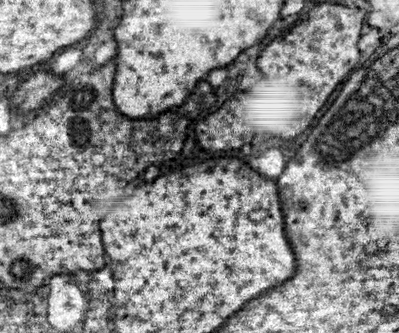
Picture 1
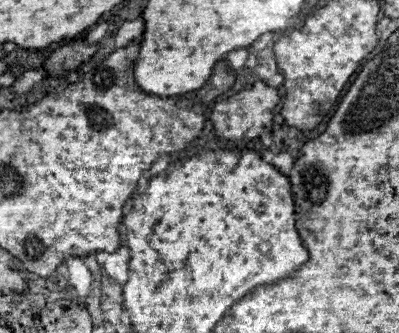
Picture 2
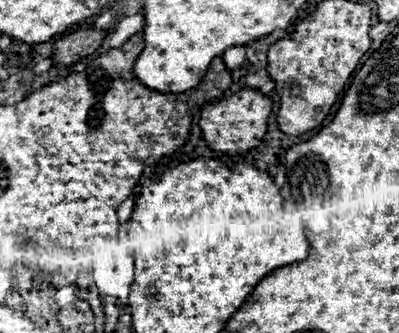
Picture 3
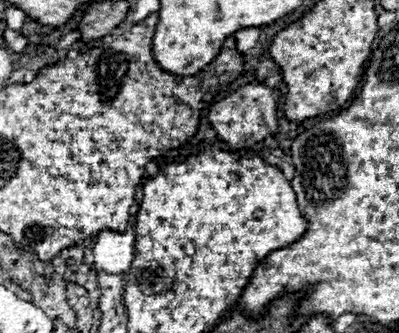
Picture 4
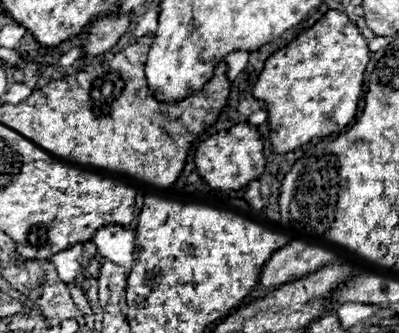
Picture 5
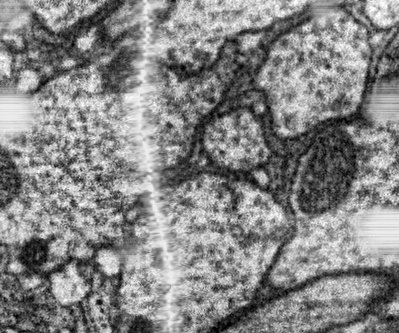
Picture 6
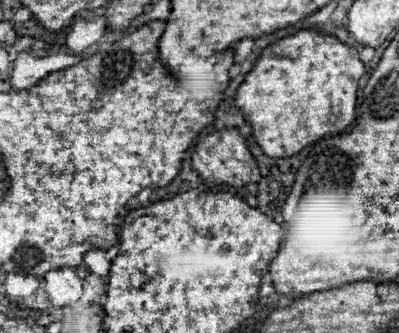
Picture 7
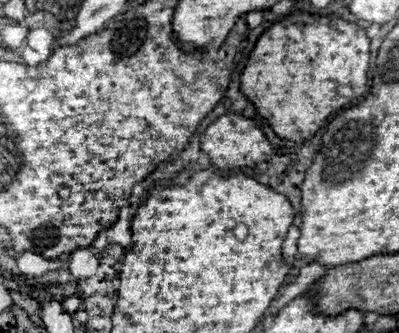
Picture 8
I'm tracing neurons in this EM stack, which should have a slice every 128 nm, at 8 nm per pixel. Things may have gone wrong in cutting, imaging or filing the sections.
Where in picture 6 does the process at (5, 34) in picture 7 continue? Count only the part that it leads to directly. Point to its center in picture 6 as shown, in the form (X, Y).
(15, 40)

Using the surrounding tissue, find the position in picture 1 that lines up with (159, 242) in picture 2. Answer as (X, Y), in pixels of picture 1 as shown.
(144, 259)

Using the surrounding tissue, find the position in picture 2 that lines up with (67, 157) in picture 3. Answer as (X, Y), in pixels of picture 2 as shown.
(73, 157)

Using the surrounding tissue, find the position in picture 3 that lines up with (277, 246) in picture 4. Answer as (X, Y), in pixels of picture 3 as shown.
(278, 261)

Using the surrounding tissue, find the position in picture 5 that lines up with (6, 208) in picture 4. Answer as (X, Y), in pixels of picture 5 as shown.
(7, 210)

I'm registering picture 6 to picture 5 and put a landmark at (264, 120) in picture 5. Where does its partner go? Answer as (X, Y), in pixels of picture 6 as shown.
(269, 102)

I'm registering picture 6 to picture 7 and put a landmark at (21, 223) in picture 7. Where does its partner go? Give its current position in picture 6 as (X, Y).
(32, 219)

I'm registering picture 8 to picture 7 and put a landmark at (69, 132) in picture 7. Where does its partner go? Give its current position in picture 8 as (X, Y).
(79, 112)

